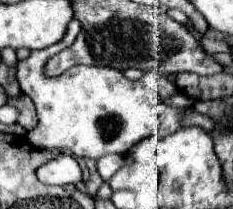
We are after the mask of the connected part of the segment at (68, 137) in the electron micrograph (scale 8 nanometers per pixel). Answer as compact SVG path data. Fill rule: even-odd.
M71 19L65 31L65 37L59 43L51 45L51 49L33 51L27 59L17 63L17 81L21 85L21 91L33 99L37 107L37 115L39 115L39 125L27 133L27 139L37 149L69 151L75 157L99 159L99 157L121 155L123 165L113 173L109 181L115 181L115 185L125 189L121 185L123 173L135 179L137 171L133 171L133 167L137 165L133 163L151 165L152 160L149 159L152 154L149 154L149 141L151 140L151 144L156 143L165 135L167 135L165 139L169 139L171 133L183 129L185 109L179 111L173 107L165 107L153 95L151 89L141 85L141 81L129 81L117 69L77 65L49 79L45 75L45 63L53 55L69 47L75 41L79 31L81 31L81 23L77 19ZM107 153L115 154L107 155Z

